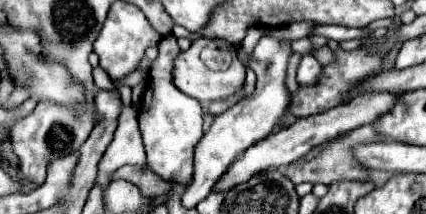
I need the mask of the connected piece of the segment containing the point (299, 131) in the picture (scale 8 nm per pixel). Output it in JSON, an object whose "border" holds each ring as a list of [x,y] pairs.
{"border":[[[369,91],[363,95],[353,97],[349,103],[343,103],[335,109],[311,115],[311,117],[303,117],[297,119],[291,127],[281,129],[277,133],[271,133],[267,139],[255,143],[253,147],[249,147],[241,157],[237,157],[233,161],[233,165],[225,171],[225,175],[221,175],[221,179],[213,185],[213,191],[229,191],[231,187],[245,183],[251,179],[251,175],[257,175],[257,171],[265,171],[269,167],[283,167],[289,165],[297,159],[301,159],[309,149],[323,145],[347,131],[353,131],[357,127],[369,125],[373,123],[373,119],[377,119],[377,115],[383,115],[385,111],[389,111],[389,107],[393,107],[393,103],[397,103],[397,95],[399,93],[389,93],[389,91]]]}

